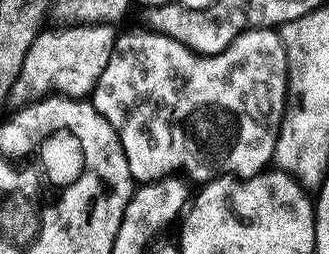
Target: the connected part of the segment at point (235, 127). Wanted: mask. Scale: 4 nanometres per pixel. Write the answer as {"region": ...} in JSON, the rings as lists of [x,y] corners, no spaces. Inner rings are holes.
{"region":[[[246,29],[238,39],[230,43],[221,53],[213,57],[206,57],[202,53],[195,53],[182,43],[170,39],[161,33],[143,31],[144,33],[123,33],[116,39],[116,46],[112,48],[110,63],[106,63],[106,71],[98,75],[98,83],[92,88],[90,104],[99,113],[103,120],[108,122],[108,128],[116,132],[116,140],[124,152],[124,161],[130,167],[133,182],[147,183],[160,181],[163,177],[179,175],[189,182],[207,183],[219,177],[239,177],[241,179],[252,177],[255,173],[265,172],[272,161],[272,152],[278,139],[280,121],[284,118],[284,106],[288,96],[288,60],[284,45],[280,41],[279,32],[271,29]]]}

